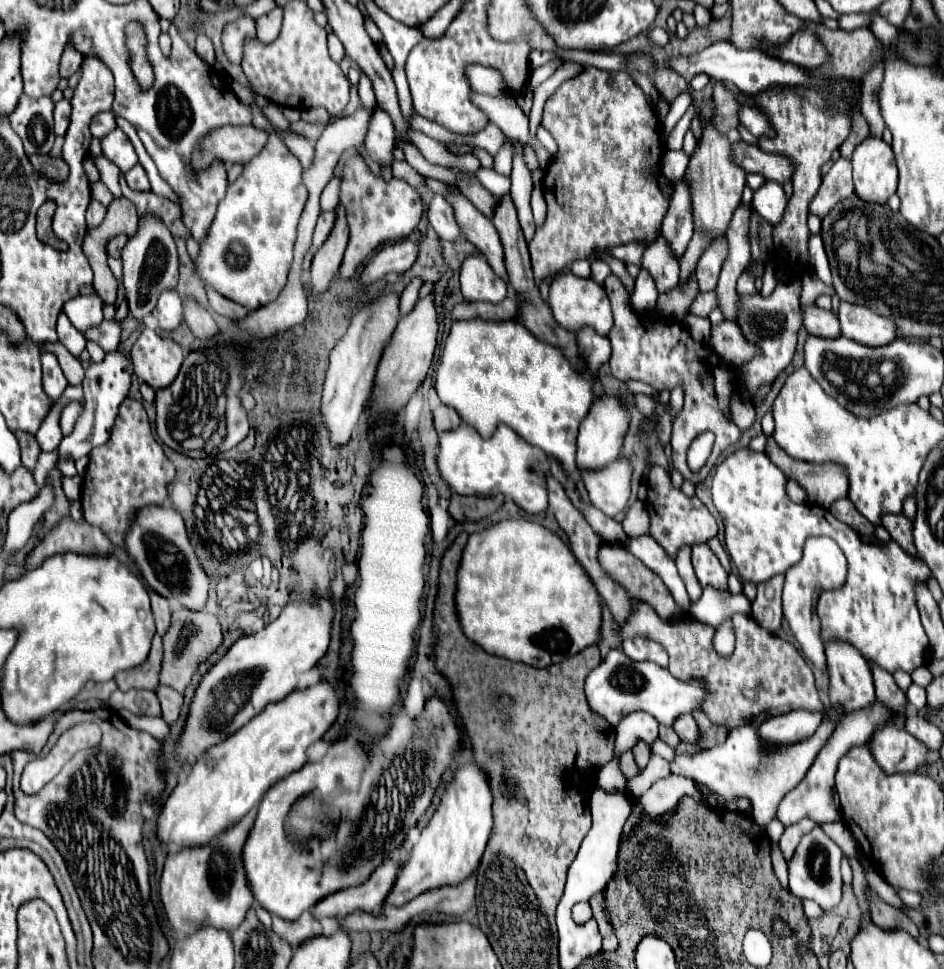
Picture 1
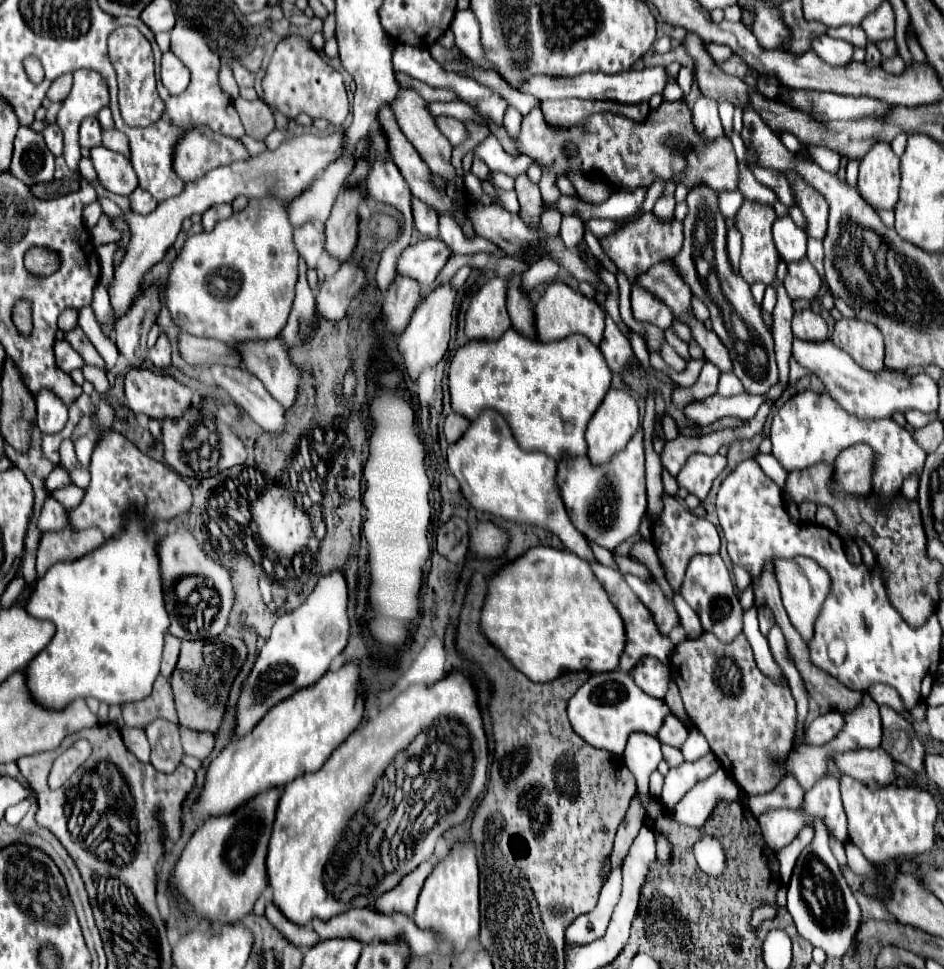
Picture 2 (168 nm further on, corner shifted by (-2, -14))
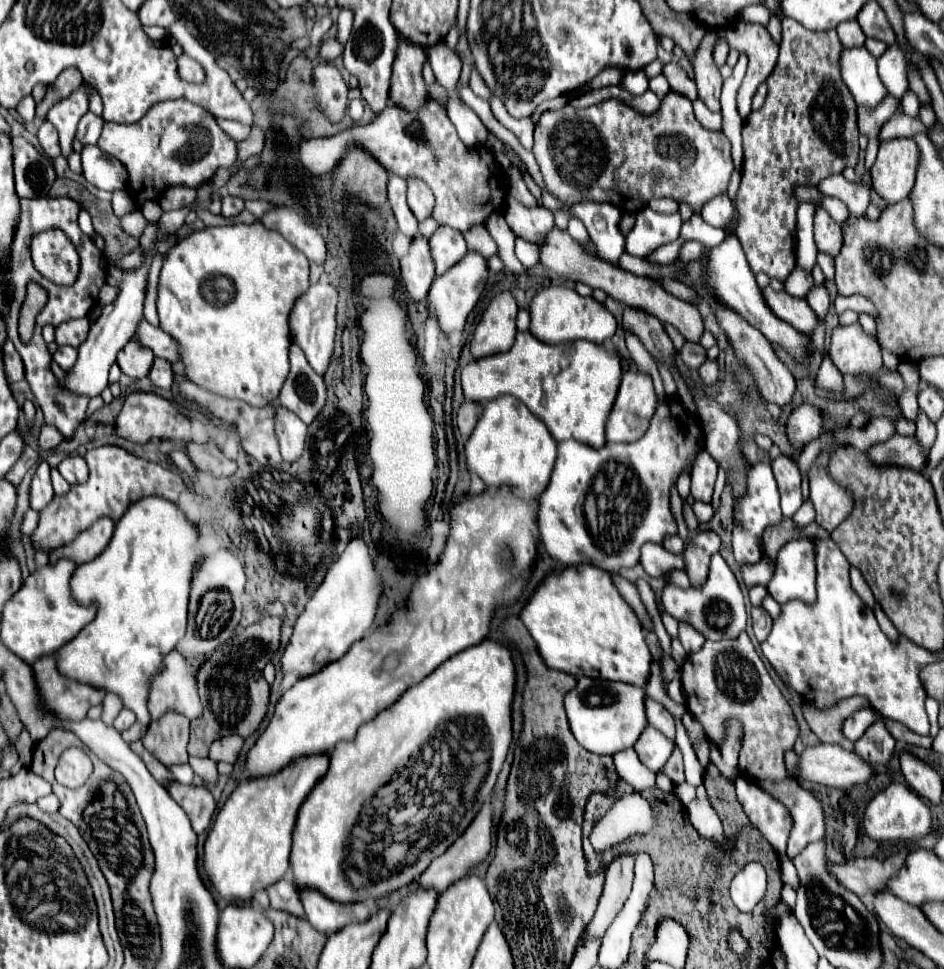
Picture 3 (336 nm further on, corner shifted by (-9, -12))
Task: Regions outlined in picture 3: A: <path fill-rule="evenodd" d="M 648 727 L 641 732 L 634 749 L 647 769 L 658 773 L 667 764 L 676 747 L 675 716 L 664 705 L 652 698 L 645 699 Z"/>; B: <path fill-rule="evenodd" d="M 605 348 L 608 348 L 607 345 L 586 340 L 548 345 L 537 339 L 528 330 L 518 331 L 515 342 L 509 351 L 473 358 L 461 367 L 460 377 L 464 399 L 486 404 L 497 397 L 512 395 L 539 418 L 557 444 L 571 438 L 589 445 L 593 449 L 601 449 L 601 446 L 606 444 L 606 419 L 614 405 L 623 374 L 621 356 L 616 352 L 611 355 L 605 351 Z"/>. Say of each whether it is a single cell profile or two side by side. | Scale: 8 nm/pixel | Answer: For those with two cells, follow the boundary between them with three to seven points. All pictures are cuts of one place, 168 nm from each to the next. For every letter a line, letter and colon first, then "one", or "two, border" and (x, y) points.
A: two, border (648, 725), (656, 727), (673, 741)
B: one

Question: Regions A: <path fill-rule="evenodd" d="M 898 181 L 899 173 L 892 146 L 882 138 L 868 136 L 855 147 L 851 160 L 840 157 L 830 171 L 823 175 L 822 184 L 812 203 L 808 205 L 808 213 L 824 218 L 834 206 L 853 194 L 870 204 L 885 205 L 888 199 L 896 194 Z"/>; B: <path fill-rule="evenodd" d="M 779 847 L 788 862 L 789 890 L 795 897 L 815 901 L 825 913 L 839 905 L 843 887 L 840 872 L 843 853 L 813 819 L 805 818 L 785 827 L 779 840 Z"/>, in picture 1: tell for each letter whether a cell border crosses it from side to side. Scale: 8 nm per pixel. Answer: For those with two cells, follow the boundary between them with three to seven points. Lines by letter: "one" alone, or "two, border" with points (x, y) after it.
A: two, border (851, 160), (853, 190), (855, 193)
B: two, border (817, 826), (814, 826), (799, 841), (788, 862)

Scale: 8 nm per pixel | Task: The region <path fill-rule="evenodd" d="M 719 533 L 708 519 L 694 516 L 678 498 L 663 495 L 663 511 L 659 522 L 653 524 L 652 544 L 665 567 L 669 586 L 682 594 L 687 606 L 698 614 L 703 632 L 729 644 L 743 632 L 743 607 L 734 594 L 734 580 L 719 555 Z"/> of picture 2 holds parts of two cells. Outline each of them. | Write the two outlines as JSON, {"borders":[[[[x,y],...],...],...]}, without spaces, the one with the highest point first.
{"borders":[[[[663,495],[663,511],[659,522],[653,524],[652,544],[660,563],[665,567],[667,581],[673,591],[679,592],[685,571],[693,557],[698,554],[719,553],[719,533],[708,519],[694,516],[678,498]]],[[[719,553],[696,555],[685,571],[679,594],[682,594],[687,606],[698,614],[703,632],[714,634],[722,643],[729,644],[743,632],[743,607],[734,594],[734,580],[726,568]]]]}

